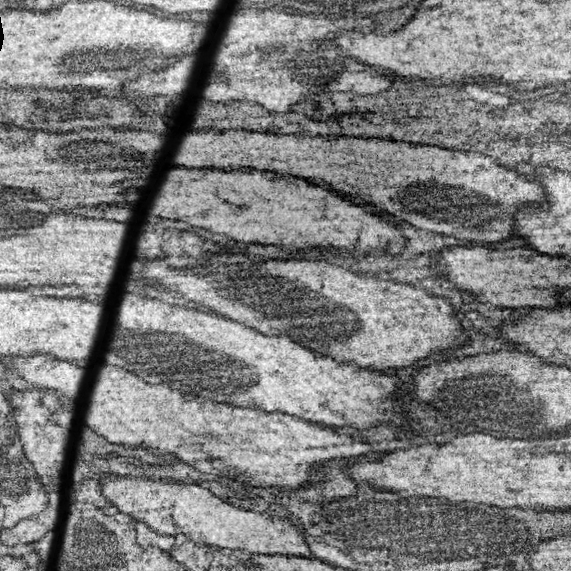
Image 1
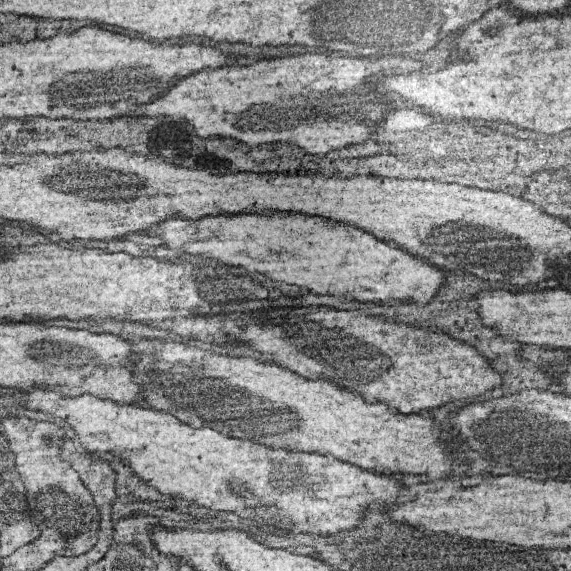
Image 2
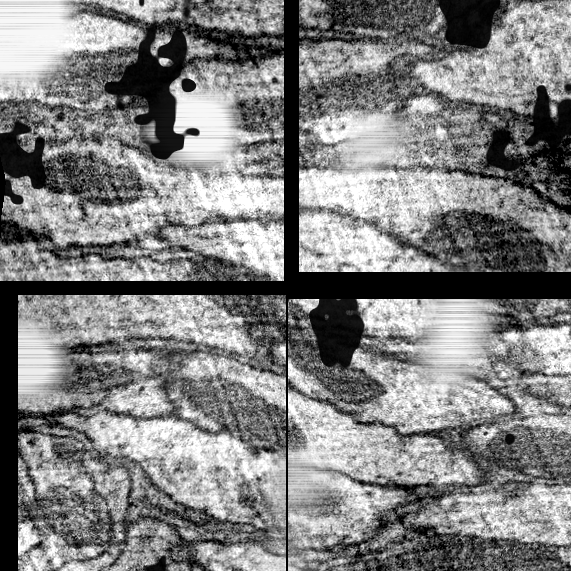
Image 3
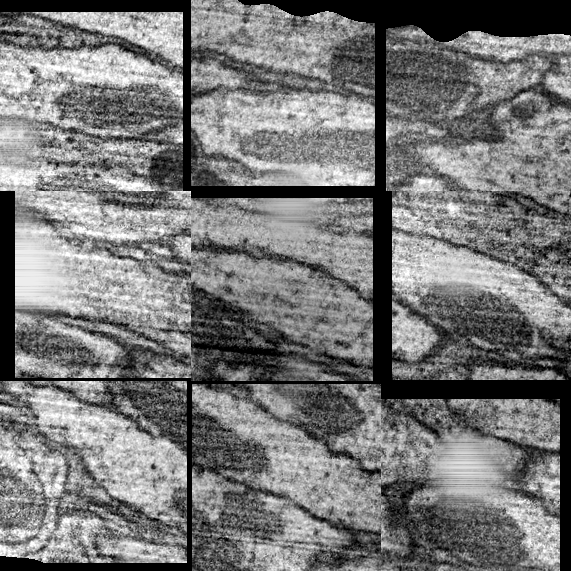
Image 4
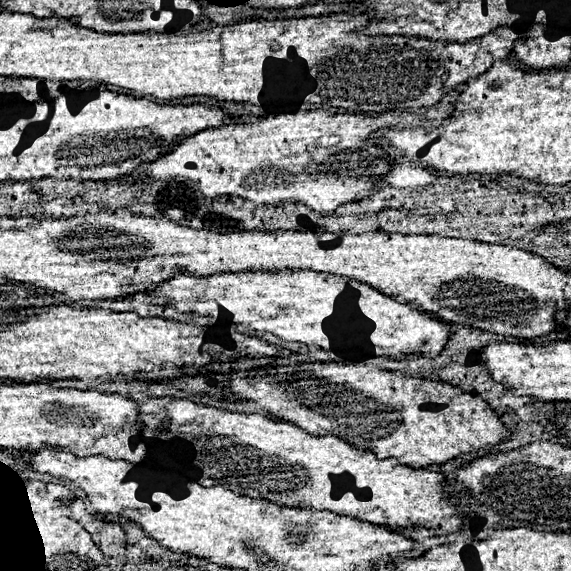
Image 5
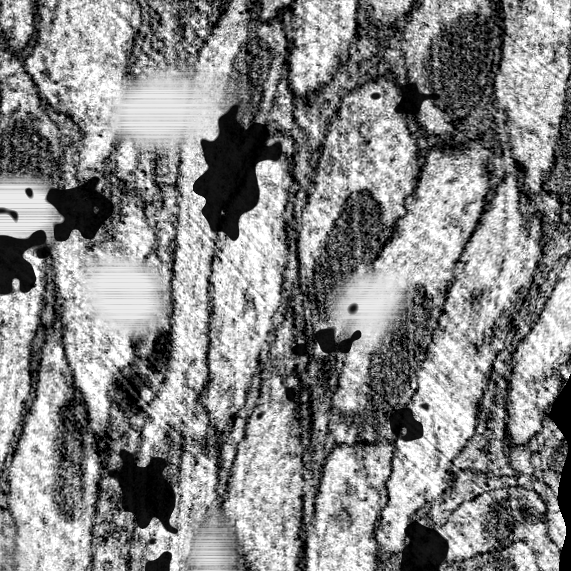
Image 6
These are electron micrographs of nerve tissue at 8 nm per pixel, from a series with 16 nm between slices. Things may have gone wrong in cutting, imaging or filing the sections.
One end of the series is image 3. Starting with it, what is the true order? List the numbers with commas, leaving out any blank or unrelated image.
3, 4, 2, 5, 6, 1

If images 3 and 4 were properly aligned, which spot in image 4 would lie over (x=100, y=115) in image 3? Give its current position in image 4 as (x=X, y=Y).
(x=112, y=143)

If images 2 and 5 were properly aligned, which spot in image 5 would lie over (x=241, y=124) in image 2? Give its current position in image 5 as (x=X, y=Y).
(x=247, y=182)

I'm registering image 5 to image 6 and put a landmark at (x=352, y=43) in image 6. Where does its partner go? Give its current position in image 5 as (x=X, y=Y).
(x=530, y=398)

